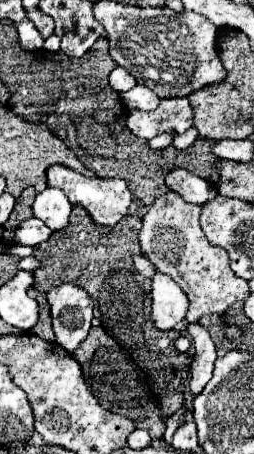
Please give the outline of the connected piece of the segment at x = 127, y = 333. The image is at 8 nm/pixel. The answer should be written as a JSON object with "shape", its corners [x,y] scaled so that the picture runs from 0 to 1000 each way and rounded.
{"shape":[[[287,454],[264,507],[217,511],[193,529],[177,529],[169,537],[154,537],[138,546],[130,564],[161,577],[161,586],[146,595],[130,595],[130,608],[138,608],[130,630],[161,643],[185,643],[185,639],[201,639],[248,621],[280,621],[280,626],[319,630],[374,665],[374,700],[398,705],[398,718],[413,722],[413,731],[429,731],[429,740],[445,740],[484,767],[500,767],[516,775],[516,789],[571,819],[571,833],[587,837],[579,846],[626,881],[634,916],[665,921],[728,885],[720,859],[728,859],[728,846],[744,837],[752,789],[736,780],[713,780],[689,771],[681,758],[705,744],[697,727],[626,731],[602,722],[602,705],[594,705],[594,617],[579,617],[531,599],[524,568],[516,568],[524,559],[555,559],[547,529],[539,529],[547,507],[555,507],[555,480],[547,476],[492,476],[469,493],[453,493],[437,502],[406,502],[406,498],[374,498],[327,458]]]}

